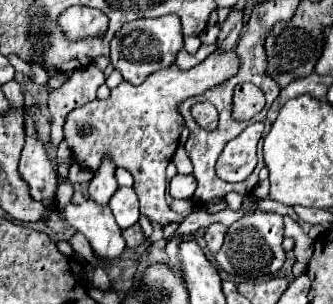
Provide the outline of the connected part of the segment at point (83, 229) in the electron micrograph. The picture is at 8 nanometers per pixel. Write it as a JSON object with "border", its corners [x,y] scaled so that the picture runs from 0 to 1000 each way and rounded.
{"border":[[[225,628],[213,668],[189,694],[195,720],[261,780],[291,845],[345,852],[375,819],[363,747],[345,734],[327,681],[297,681],[285,661]]]}

